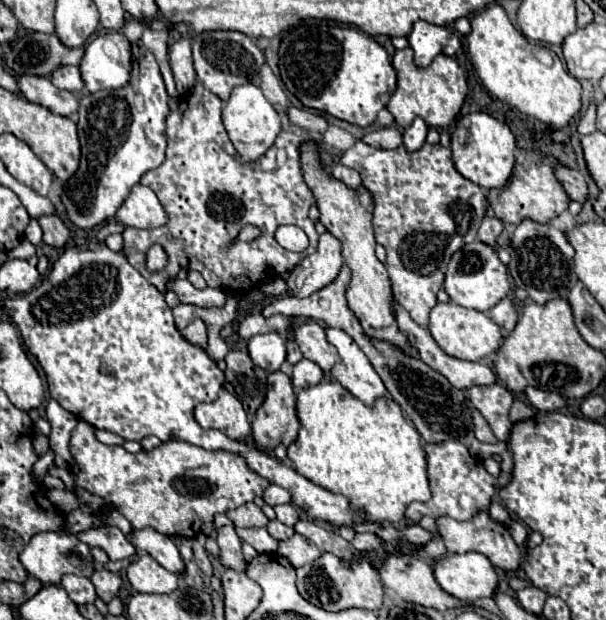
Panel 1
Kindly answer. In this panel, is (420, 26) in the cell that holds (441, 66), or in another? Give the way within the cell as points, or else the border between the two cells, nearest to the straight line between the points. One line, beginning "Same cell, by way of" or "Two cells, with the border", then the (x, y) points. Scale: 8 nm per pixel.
Two cells, with the border (409, 47), (414, 52), (413, 60), (415, 66), (419, 68), (426, 68), (440, 55), (449, 55), (450, 57), (457, 58)

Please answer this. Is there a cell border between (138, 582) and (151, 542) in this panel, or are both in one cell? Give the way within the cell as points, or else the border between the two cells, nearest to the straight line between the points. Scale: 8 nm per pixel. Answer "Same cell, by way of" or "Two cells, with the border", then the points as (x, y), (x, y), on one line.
Two cells, with the border (140, 554), (149, 554), (163, 568), (178, 574), (180, 577)

